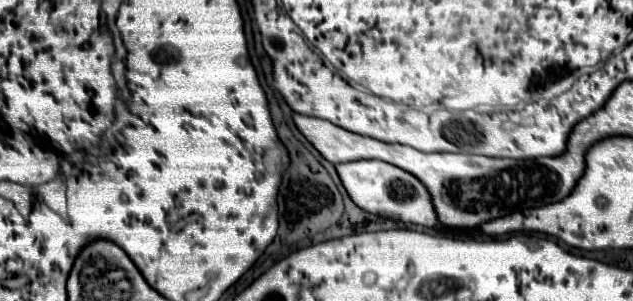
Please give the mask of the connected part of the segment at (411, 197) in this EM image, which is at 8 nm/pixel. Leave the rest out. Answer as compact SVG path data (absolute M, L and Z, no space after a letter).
M351 161L339 163L335 165L335 169L349 197L363 211L423 227L439 225L439 221L435 221L435 211L431 209L431 197L427 197L427 189L423 189L423 185L419 185L419 179L411 177L411 173L395 169L395 165L387 165L383 161Z

